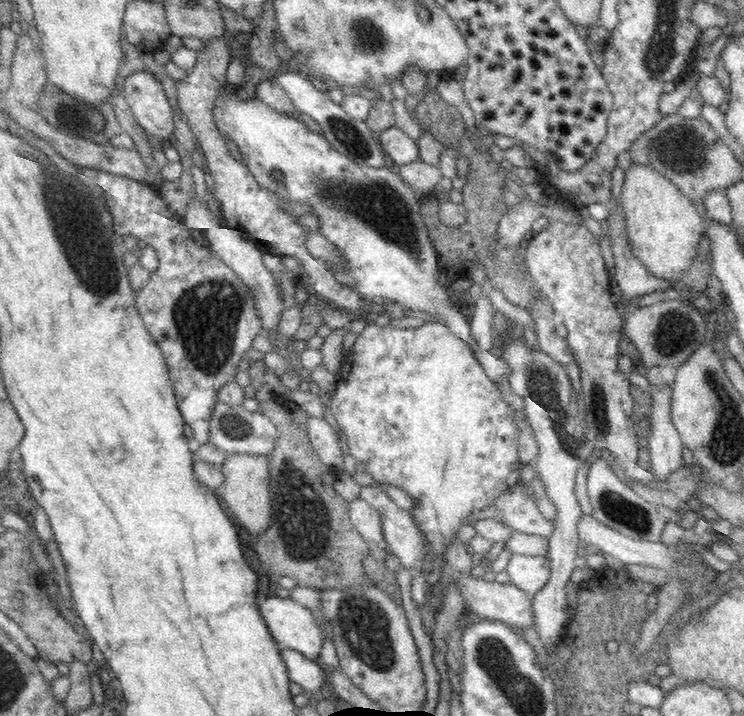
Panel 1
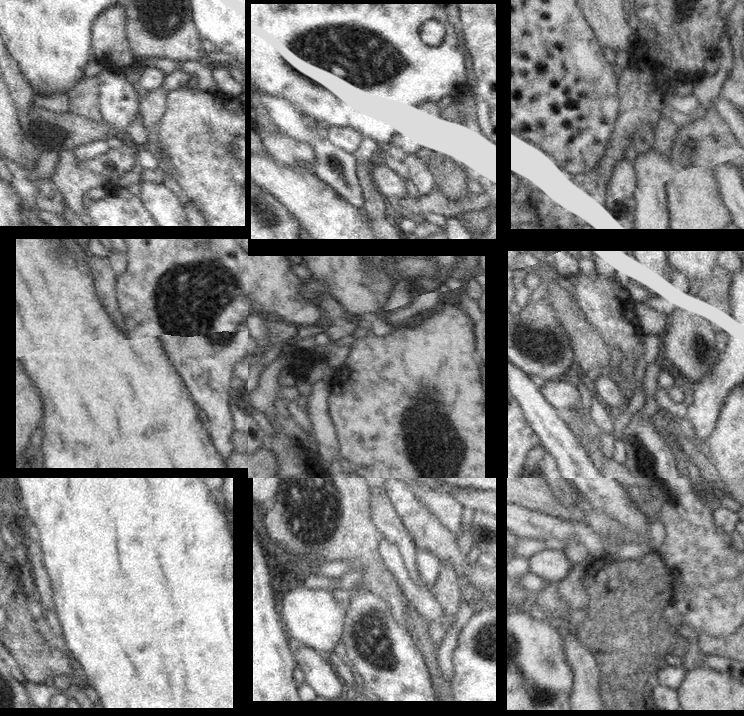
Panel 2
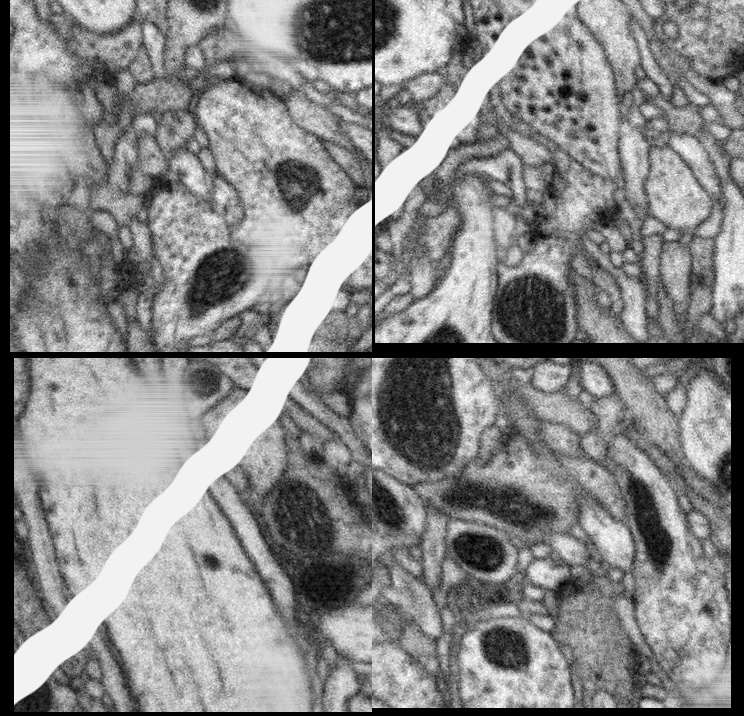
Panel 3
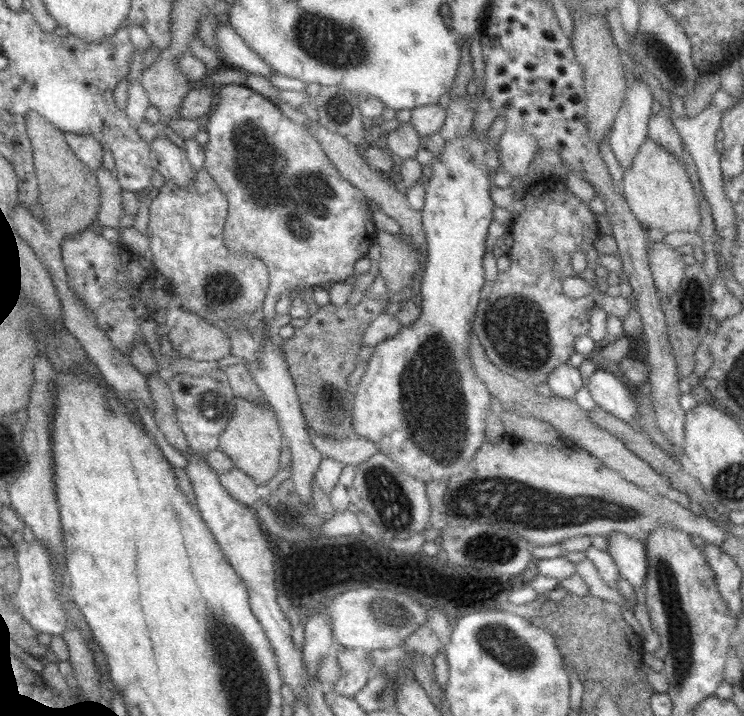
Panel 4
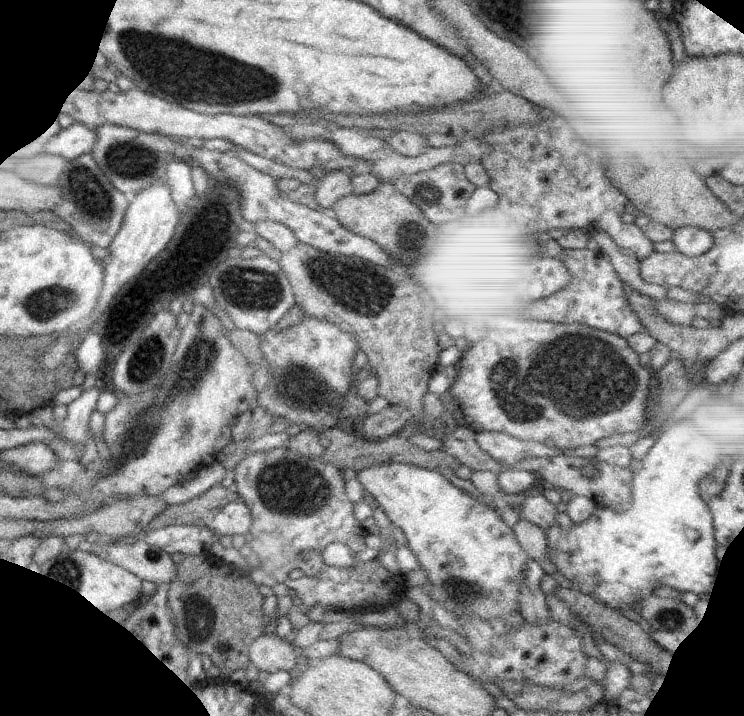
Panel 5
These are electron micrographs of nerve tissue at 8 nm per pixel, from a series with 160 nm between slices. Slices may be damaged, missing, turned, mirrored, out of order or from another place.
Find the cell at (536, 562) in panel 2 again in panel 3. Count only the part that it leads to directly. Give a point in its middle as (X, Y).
(546, 574)

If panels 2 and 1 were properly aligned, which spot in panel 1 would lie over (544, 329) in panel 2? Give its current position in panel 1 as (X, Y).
(511, 305)

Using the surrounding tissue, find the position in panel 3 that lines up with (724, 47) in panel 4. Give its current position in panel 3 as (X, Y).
(735, 54)

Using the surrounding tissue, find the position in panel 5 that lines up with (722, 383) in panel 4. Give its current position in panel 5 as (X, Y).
(150, 626)

